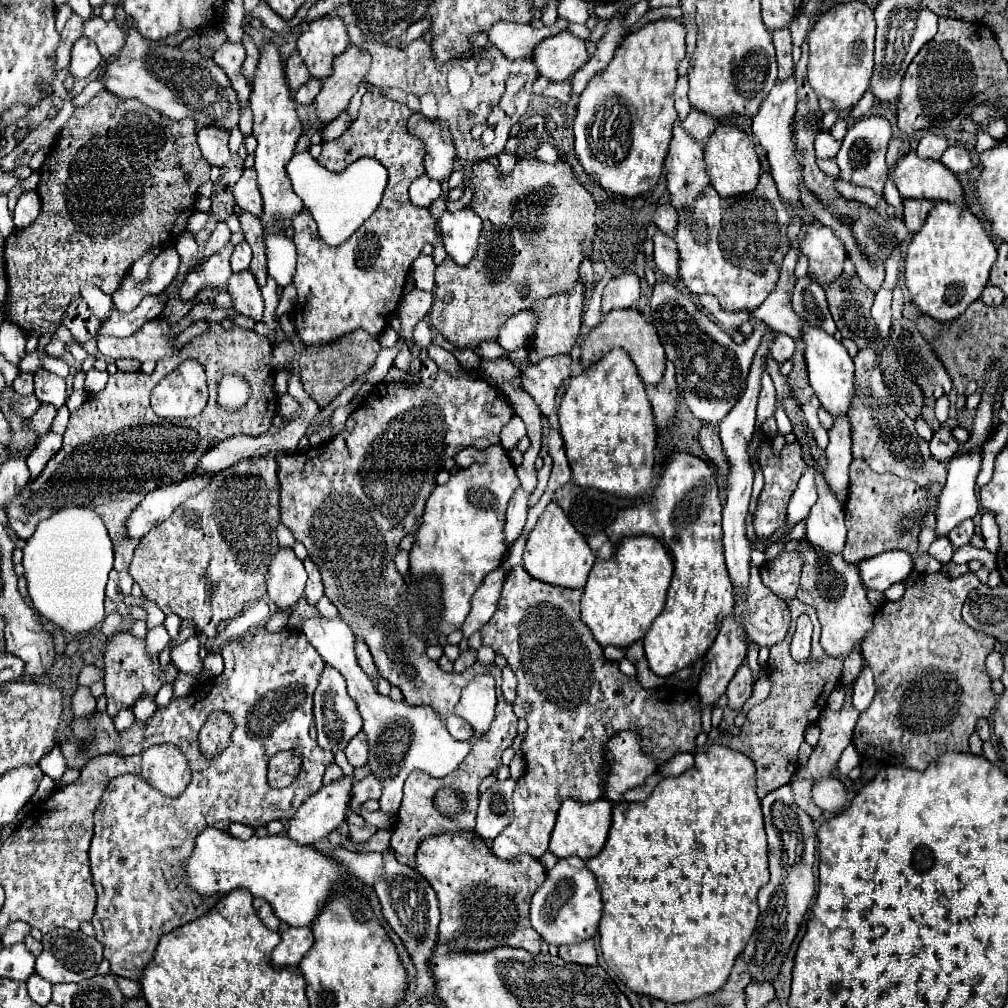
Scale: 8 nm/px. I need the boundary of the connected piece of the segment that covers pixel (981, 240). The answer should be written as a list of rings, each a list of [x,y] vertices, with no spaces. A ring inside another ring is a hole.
[[[940,202],[932,208],[928,214],[924,226],[920,232],[914,234],[912,242],[908,244],[906,254],[906,286],[914,300],[914,304],[920,308],[920,312],[932,316],[938,322],[952,322],[956,320],[972,302],[976,302],[982,296],[984,286],[990,278],[990,268],[996,262],[996,246],[992,244],[990,236],[986,234],[982,222],[966,208],[950,202]]]

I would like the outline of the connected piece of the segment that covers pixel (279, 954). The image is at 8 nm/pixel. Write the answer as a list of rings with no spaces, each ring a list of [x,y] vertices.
[[[290,926],[280,936],[282,940],[272,952],[272,962],[280,968],[298,966],[314,942],[312,930],[308,926]]]

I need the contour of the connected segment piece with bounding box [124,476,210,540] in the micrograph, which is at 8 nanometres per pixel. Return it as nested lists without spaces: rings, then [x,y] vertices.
[[[196,476],[196,478],[182,480],[178,484],[164,486],[164,488],[158,488],[154,492],[148,492],[124,524],[124,528],[128,528],[126,530],[128,538],[140,540],[144,534],[148,534],[150,528],[168,520],[172,516],[172,512],[184,500],[198,494],[206,486],[208,480],[210,480],[210,476]]]

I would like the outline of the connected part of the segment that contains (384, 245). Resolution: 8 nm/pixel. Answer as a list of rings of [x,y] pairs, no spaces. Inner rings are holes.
[[[366,92],[352,126],[338,140],[322,144],[318,164],[326,170],[342,172],[354,160],[368,156],[376,158],[388,170],[390,180],[380,208],[376,208],[348,242],[336,248],[320,240],[316,222],[308,212],[302,212],[292,222],[294,246],[298,252],[298,266],[292,282],[298,298],[292,316],[296,336],[306,346],[332,342],[356,328],[380,336],[400,304],[412,262],[418,258],[424,244],[436,242],[436,222],[428,208],[414,206],[408,196],[408,186],[424,172],[424,144],[408,134],[408,118],[410,110],[406,106],[388,100],[380,92]]]

